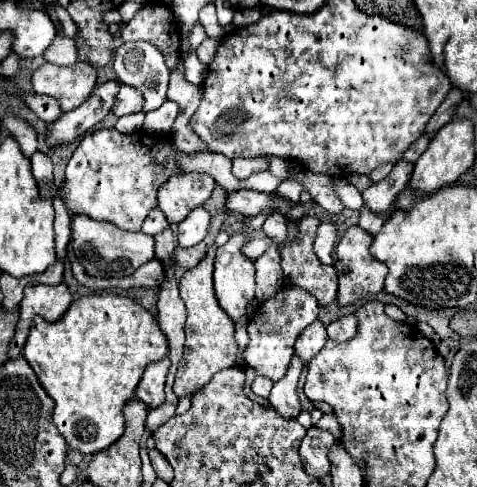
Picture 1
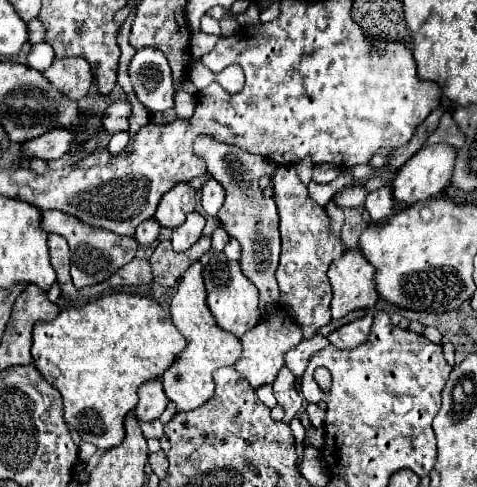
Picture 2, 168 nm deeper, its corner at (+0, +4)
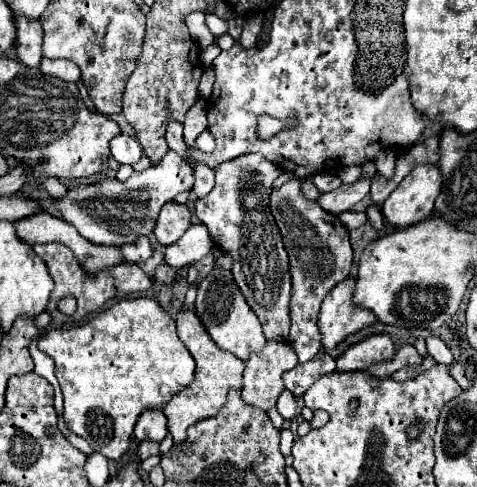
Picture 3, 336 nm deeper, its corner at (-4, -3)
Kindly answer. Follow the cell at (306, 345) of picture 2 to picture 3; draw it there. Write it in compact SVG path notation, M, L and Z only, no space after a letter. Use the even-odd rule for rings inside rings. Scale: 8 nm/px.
M320 351L316 359L296 365L292 371L284 373L282 379L286 389L292 391L294 397L302 397L318 377L326 373L334 373L334 371L336 371L336 361L326 351Z

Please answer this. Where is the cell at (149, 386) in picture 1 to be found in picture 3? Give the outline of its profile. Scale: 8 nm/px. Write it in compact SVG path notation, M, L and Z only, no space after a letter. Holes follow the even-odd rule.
M144 411L144 415L138 417L136 421L136 427L134 427L134 439L140 443L140 441L164 441L164 437L168 435L168 429L166 429L166 419L160 411Z

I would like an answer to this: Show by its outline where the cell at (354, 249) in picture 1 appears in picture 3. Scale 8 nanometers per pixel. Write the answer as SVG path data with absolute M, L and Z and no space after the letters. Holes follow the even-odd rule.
M350 277L344 283L338 283L326 297L318 315L318 329L322 335L322 349L330 351L342 343L348 335L358 333L364 327L370 327L376 317L372 311L352 307L352 287L356 279Z

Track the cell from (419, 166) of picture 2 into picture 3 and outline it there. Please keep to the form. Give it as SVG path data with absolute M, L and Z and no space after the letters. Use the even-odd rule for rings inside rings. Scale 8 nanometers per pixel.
M418 165L380 205L384 221L394 229L406 229L432 217L436 195L440 193L440 171L436 165Z

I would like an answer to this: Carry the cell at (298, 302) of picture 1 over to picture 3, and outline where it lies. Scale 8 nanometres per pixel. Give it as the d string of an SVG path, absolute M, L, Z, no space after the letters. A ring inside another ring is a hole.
M266 343L264 353L252 355L244 369L242 401L268 411L284 391L282 375L298 365L290 343Z

